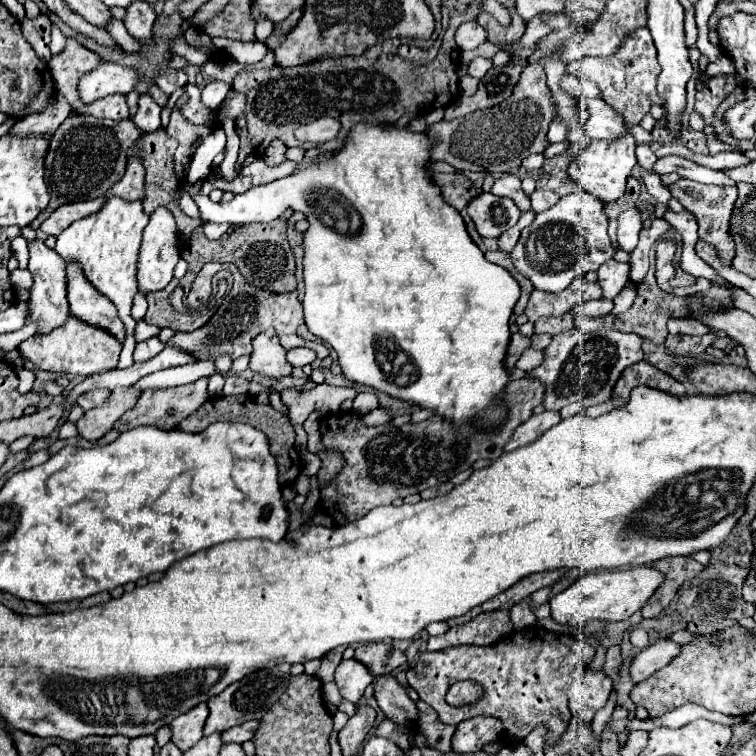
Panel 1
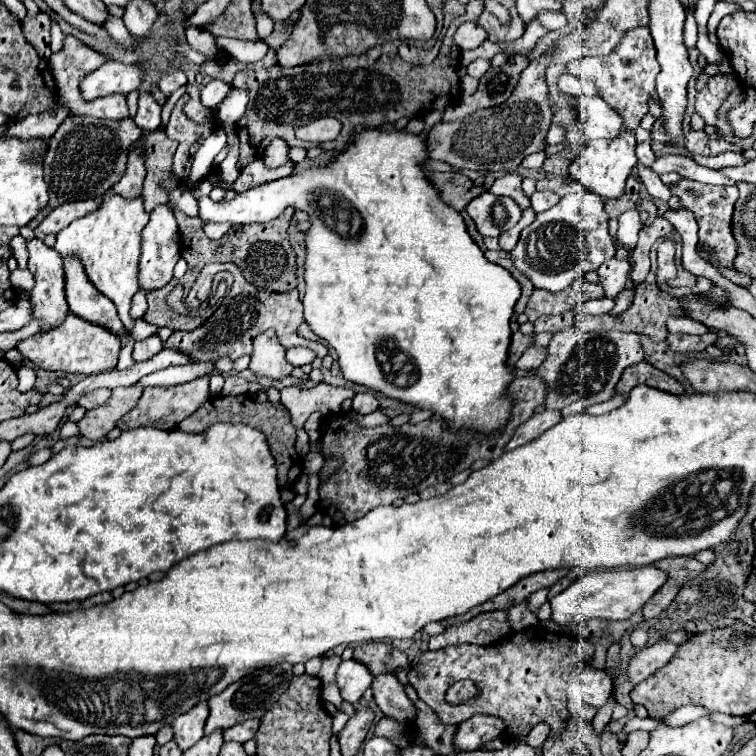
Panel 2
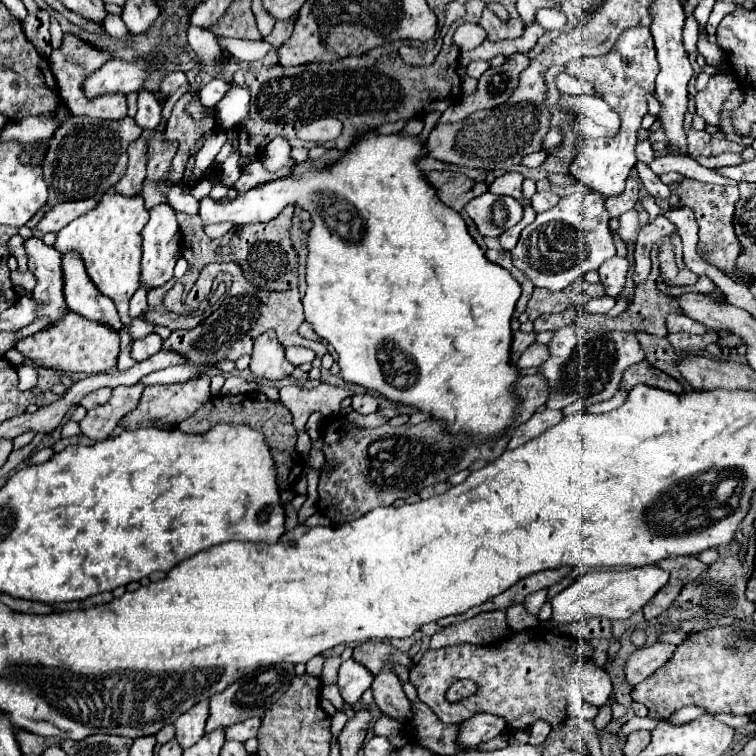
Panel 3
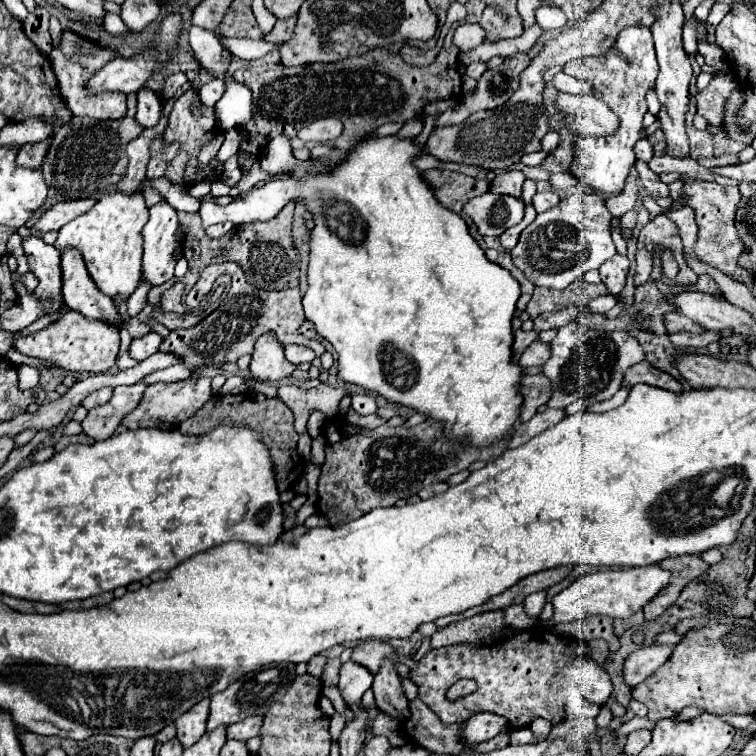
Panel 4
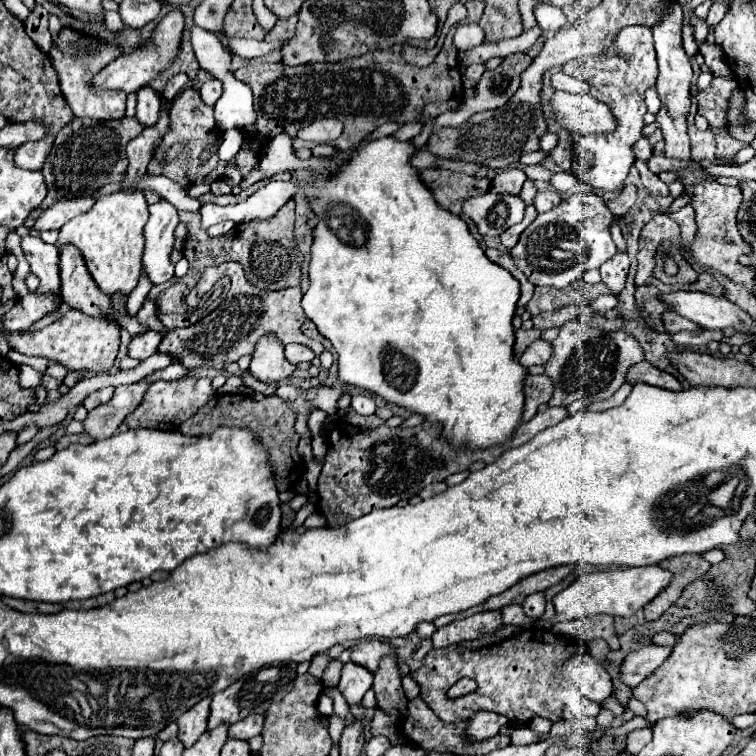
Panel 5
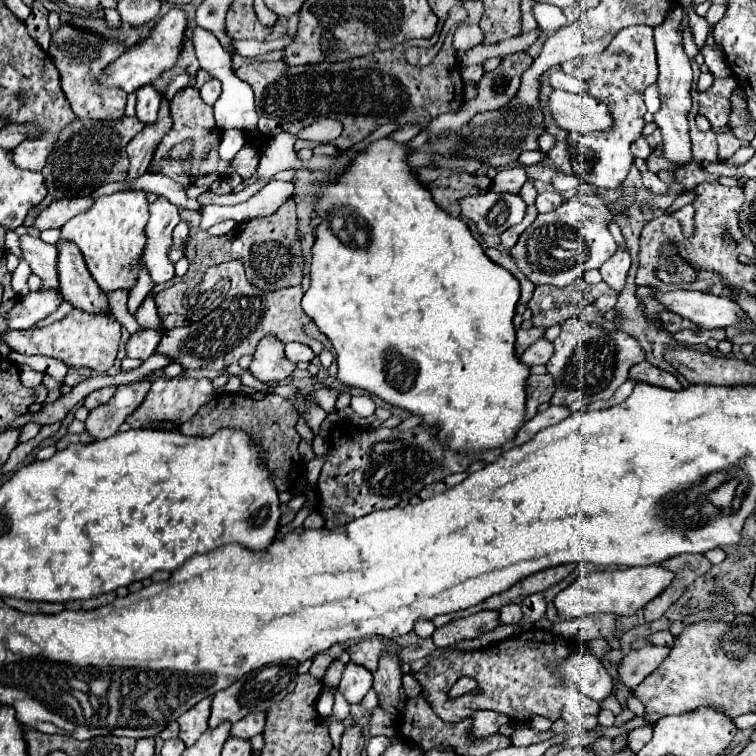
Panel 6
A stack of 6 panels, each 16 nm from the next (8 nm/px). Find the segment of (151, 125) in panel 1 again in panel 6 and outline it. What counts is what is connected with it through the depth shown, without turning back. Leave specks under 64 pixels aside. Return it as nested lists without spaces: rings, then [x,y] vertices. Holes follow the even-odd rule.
[[[144,86],[138,92],[138,104],[136,104],[136,116],[142,124],[154,124],[158,118],[158,108],[160,108],[160,92],[154,90],[152,86]]]

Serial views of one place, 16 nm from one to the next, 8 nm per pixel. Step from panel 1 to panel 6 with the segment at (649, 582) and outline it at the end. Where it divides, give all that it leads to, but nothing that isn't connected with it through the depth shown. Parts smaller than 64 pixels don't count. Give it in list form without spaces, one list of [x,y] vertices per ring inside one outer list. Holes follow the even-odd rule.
[[[640,566],[640,568],[618,568],[618,570],[602,570],[580,576],[566,590],[562,590],[554,598],[554,606],[560,620],[574,620],[592,614],[616,614],[616,616],[632,616],[636,610],[644,608],[650,600],[654,600],[668,584],[672,582],[672,572],[662,566]]]

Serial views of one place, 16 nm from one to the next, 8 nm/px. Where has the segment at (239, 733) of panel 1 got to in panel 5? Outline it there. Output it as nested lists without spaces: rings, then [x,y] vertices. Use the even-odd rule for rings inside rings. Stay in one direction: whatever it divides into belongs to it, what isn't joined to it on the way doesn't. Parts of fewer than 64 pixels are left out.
[[[252,714],[246,720],[240,720],[228,728],[228,738],[238,738],[238,740],[250,740],[252,736],[258,736],[264,724],[262,714]]]

